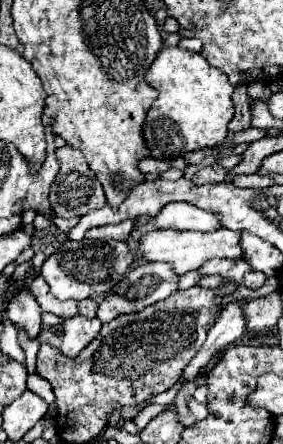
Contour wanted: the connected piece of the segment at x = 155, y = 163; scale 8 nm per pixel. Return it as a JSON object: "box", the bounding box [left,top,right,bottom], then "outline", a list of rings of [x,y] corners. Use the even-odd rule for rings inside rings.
{"box":[139,158,171,174],"outline":[[[145,158],[145,160],[141,160],[139,168],[141,168],[141,172],[143,172],[143,174],[161,174],[161,172],[169,170],[169,168],[171,168],[171,164],[169,164],[167,160],[155,160],[155,158]]]}

